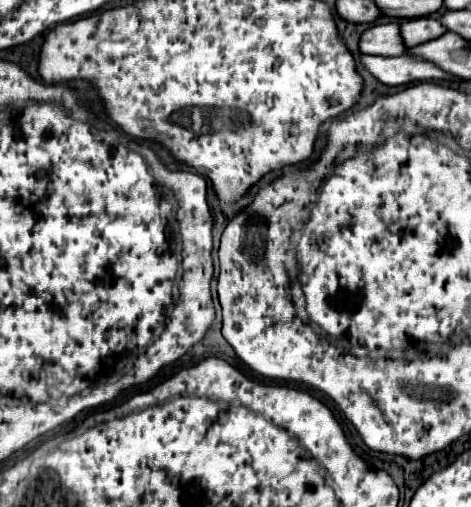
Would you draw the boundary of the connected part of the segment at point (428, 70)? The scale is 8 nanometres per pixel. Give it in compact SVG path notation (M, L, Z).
M361 55L361 63L369 69L369 73L385 85L407 85L413 81L441 81L453 79L451 75L443 73L439 67L421 61L421 59L407 59L401 57L373 57Z

